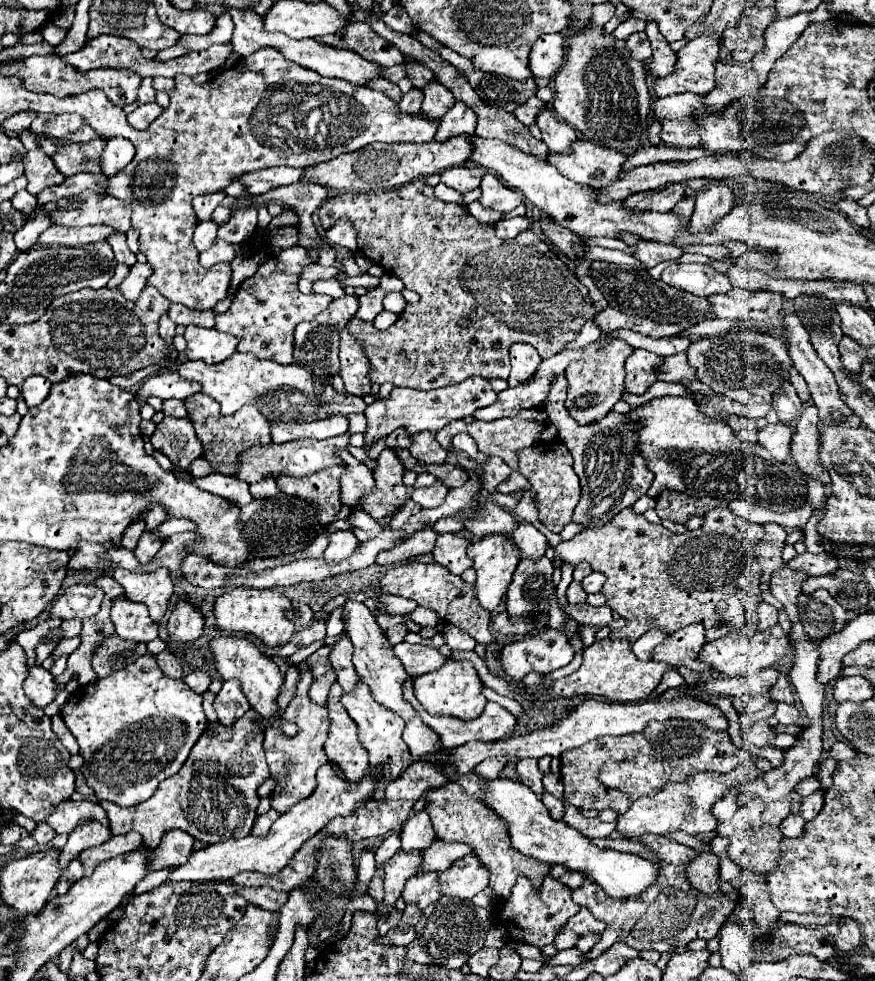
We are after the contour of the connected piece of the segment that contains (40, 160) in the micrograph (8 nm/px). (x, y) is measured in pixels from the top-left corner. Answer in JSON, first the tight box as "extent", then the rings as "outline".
{"extent":[22,150,64,194],"outline":[[[40,150],[26,152],[22,162],[24,162],[24,176],[28,178],[26,190],[30,194],[38,194],[48,186],[64,182],[64,174],[60,174],[58,168],[52,164],[52,158]]]}

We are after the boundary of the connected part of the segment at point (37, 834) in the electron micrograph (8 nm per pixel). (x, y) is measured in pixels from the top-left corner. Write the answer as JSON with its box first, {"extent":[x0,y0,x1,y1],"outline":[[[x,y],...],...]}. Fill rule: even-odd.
{"extent":[34,822,56,846],"outline":[[[46,822],[38,824],[38,826],[36,826],[36,830],[34,830],[34,840],[36,840],[40,846],[46,846],[54,836],[56,836],[56,832],[54,832],[54,830],[52,830],[52,826],[50,826],[50,824],[46,824]]]}

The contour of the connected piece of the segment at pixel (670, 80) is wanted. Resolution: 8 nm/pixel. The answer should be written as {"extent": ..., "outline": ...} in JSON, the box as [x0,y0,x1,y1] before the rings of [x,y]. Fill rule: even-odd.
{"extent":[654,36,720,98],"outline":[[[700,36],[690,40],[680,52],[676,70],[664,78],[654,80],[654,94],[658,98],[672,94],[700,94],[714,88],[714,64],[718,60],[720,42]]]}

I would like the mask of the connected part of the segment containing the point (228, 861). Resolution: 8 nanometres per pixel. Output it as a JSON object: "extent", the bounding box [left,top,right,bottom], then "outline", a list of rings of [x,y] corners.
{"extent":[168,764,372,882],"outline":[[[324,764],[318,770],[316,778],[318,778],[318,786],[312,792],[312,796],[308,796],[306,800],[292,806],[290,812],[282,814],[272,824],[272,828],[266,836],[246,836],[240,840],[228,840],[228,842],[220,842],[220,844],[210,844],[202,850],[194,850],[188,856],[186,864],[182,864],[170,872],[168,880],[170,882],[232,880],[240,872],[262,872],[264,876],[274,876],[292,860],[292,856],[304,846],[304,842],[310,840],[312,836],[316,836],[332,818],[348,816],[354,808],[362,806],[372,796],[372,780],[368,780],[368,774],[360,784],[352,786],[350,780],[336,776],[332,772],[330,764]]]}

